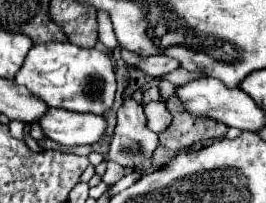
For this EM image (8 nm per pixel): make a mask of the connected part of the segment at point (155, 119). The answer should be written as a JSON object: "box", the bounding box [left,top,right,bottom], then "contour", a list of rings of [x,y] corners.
{"box":[145,101,171,133],"contour":[[[151,101],[145,105],[145,115],[147,115],[147,127],[153,133],[163,133],[171,125],[171,113],[167,111],[163,101]]]}

